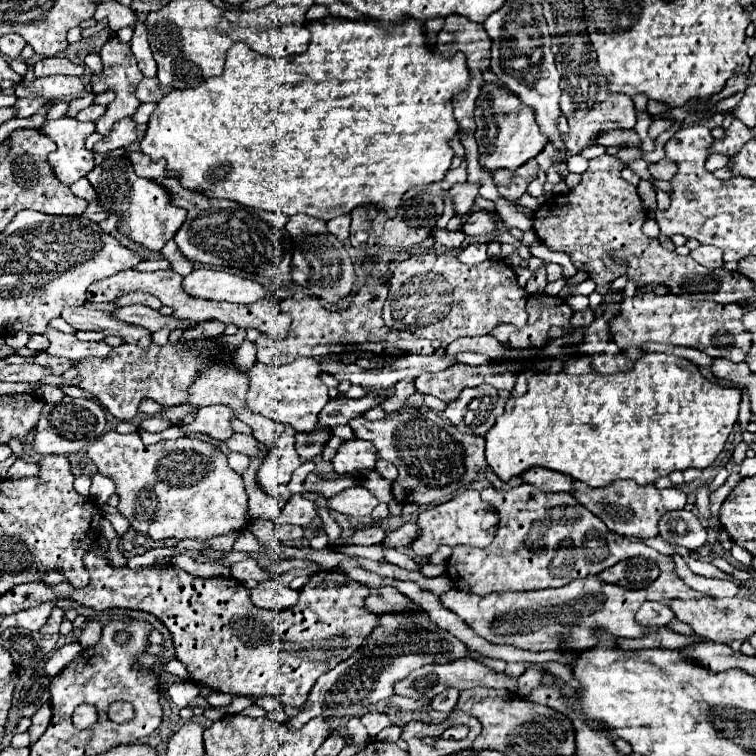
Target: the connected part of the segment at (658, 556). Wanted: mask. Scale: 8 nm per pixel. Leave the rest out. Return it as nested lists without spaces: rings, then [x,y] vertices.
[[[522,484],[508,492],[486,488],[482,490],[482,500],[492,504],[500,514],[498,534],[484,550],[470,546],[454,548],[446,570],[452,586],[458,590],[490,594],[498,590],[560,588],[576,578],[600,574],[622,558],[638,556],[652,560],[660,572],[674,571],[671,556],[657,552],[637,538],[610,532],[598,516],[590,514],[570,494],[546,494],[532,484]]]

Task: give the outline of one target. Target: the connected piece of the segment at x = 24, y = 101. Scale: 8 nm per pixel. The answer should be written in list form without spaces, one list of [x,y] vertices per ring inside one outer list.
[[[20,98],[14,108],[16,108],[16,118],[28,118],[32,116],[40,106],[44,104],[50,104],[50,100],[44,100],[44,98],[38,98],[38,100],[30,100],[30,98]]]

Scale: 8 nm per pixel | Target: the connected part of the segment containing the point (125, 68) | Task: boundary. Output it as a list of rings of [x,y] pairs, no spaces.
[[[118,36],[110,38],[110,40],[100,48],[100,58],[102,58],[104,70],[102,70],[100,76],[92,74],[92,91],[97,94],[97,92],[104,92],[104,90],[112,90],[116,95],[114,102],[108,106],[106,114],[104,114],[100,120],[94,122],[94,124],[96,124],[96,132],[102,134],[102,136],[106,136],[116,122],[120,122],[122,118],[132,118],[132,116],[134,116],[136,108],[140,106],[140,100],[134,96],[134,90],[136,90],[138,82],[140,82],[144,76],[142,76],[142,72],[140,72],[140,68],[138,68],[138,64],[136,64],[136,58],[134,58],[134,54],[132,54],[132,50],[130,50],[130,44],[128,44],[128,42],[122,42]]]

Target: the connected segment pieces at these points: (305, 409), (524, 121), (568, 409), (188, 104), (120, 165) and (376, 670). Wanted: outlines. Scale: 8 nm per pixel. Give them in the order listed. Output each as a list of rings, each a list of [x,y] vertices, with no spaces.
[[[298,358],[286,366],[266,366],[256,362],[250,370],[250,390],[246,408],[274,422],[290,424],[297,432],[312,432],[318,415],[328,404],[328,386],[320,380],[322,364],[318,358]]]
[[[484,84],[478,102],[476,102],[476,144],[478,144],[478,162],[484,170],[516,170],[526,164],[530,158],[538,156],[548,144],[538,130],[534,112],[526,108],[518,96],[508,90],[496,88],[494,84]]]
[[[644,354],[640,360],[636,360],[636,364],[630,372],[620,372],[620,374],[610,374],[610,376],[596,374],[596,372],[582,374],[582,376],[570,376],[570,374],[564,374],[564,372],[558,372],[558,374],[532,374],[530,380],[528,380],[528,392],[520,398],[508,398],[504,414],[488,430],[488,434],[486,434],[486,462],[502,482],[508,482],[512,476],[520,476],[526,470],[540,466],[540,468],[548,468],[548,470],[554,470],[554,472],[568,474],[574,480],[580,480],[580,482],[588,484],[590,488],[602,488],[602,486],[608,486],[616,480],[634,480],[642,486],[656,484],[658,478],[668,476],[676,470],[682,472],[686,468],[700,468],[700,470],[708,468],[718,458],[718,454],[724,450],[724,444],[726,444],[726,440],[728,440],[728,436],[730,436],[730,432],[732,432],[732,428],[738,420],[740,398],[742,398],[740,390],[722,388],[714,382],[708,382],[700,374],[696,364],[692,364],[690,360],[672,356],[672,354]]]
[[[328,16],[320,22],[310,22],[312,40],[308,44],[308,50],[300,56],[290,56],[282,60],[270,60],[248,46],[234,44],[226,52],[226,64],[224,72],[218,78],[208,78],[198,88],[188,90],[174,90],[168,94],[168,98],[162,98],[150,116],[146,134],[140,142],[140,152],[148,154],[152,160],[166,160],[166,170],[176,172],[180,184],[188,190],[200,192],[206,198],[226,198],[232,202],[238,202],[242,206],[260,208],[260,210],[272,210],[282,212],[286,216],[294,214],[308,214],[322,220],[332,220],[340,214],[350,214],[354,208],[364,206],[370,214],[376,214],[378,210],[396,210],[402,196],[414,188],[414,186],[428,186],[432,182],[438,182],[444,178],[444,174],[450,170],[452,162],[452,148],[448,146],[450,138],[458,132],[458,124],[452,114],[452,96],[466,90],[470,82],[470,74],[466,70],[466,58],[458,52],[454,58],[446,60],[438,52],[432,52],[426,46],[426,34],[422,30],[422,22],[418,20],[406,20],[398,24],[396,30],[382,28],[376,20],[366,22],[352,22]]]
[[[112,150],[110,158],[106,158],[102,164],[98,164],[86,178],[92,184],[92,188],[98,194],[98,204],[108,214],[118,214],[118,226],[116,230],[124,236],[128,236],[132,242],[138,242],[140,246],[148,248],[150,252],[160,252],[168,240],[174,238],[182,222],[186,220],[186,210],[172,206],[166,198],[166,192],[160,190],[160,186],[152,180],[138,178],[134,174],[134,168],[124,158],[126,150]]]
[[[422,610],[412,614],[382,614],[380,626],[374,634],[366,640],[366,646],[358,650],[346,662],[340,662],[328,674],[320,676],[312,686],[302,712],[288,718],[286,726],[292,730],[302,728],[308,720],[320,716],[320,710],[338,708],[338,706],[352,706],[362,704],[370,706],[394,694],[394,684],[404,680],[412,670],[424,664],[444,664],[452,662],[454,658],[462,658],[468,654],[468,648],[454,638],[450,632],[438,628],[430,616]]]

